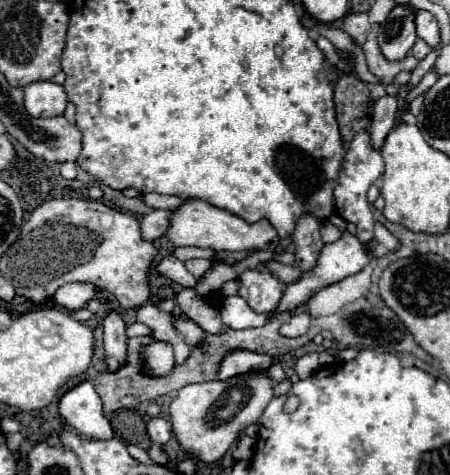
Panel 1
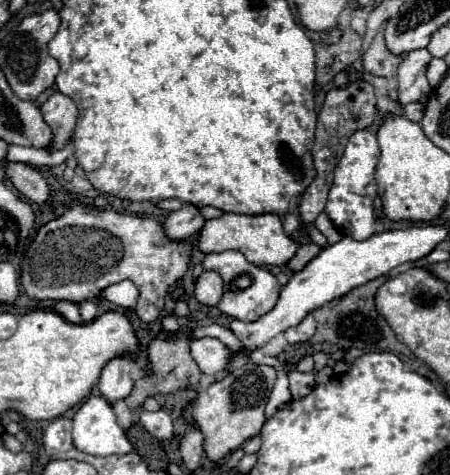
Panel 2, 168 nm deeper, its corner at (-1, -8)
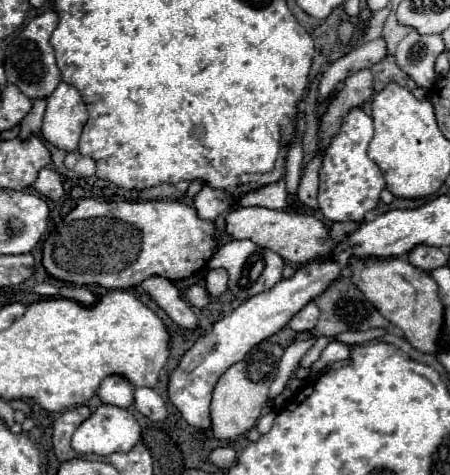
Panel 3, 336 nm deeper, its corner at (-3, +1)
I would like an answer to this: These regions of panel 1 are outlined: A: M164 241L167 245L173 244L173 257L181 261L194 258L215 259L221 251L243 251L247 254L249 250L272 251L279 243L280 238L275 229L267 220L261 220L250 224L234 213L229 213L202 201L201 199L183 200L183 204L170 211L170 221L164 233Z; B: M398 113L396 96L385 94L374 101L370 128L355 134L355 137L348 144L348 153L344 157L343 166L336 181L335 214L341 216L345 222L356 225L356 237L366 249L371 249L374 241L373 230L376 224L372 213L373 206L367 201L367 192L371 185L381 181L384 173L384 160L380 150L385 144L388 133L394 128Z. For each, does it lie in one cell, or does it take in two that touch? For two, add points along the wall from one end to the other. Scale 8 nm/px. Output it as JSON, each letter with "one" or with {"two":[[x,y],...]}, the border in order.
{"A":{"two":[[175,247],[187,245],[211,248],[217,254]]},"B":{"two":[[368,130],[370,145],[379,151]]}}

